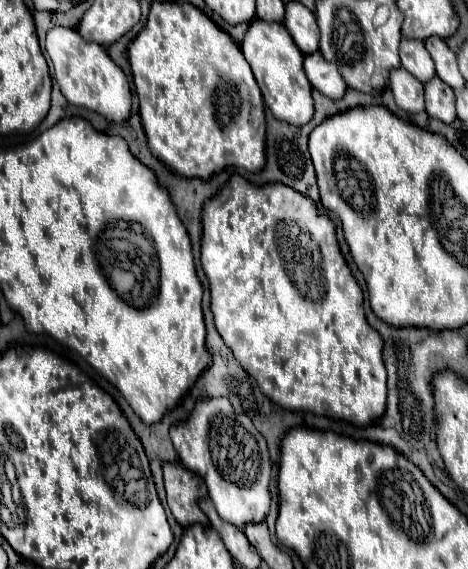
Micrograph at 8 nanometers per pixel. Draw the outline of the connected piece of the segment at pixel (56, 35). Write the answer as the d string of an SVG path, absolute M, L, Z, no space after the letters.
M54 25L46 35L46 51L54 63L54 77L68 103L98 111L108 121L126 121L130 117L130 87L126 75L108 57L102 45L84 41L76 29Z

